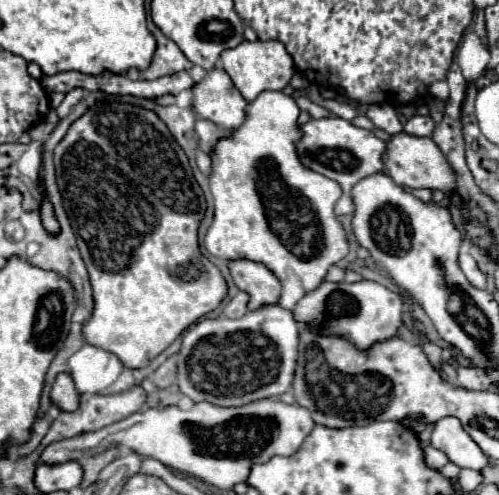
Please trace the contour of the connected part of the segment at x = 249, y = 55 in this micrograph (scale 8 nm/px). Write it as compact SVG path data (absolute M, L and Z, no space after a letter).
M243 40L239 46L221 52L219 60L245 100L255 100L263 90L283 90L289 84L295 68L293 58L285 52L285 46L279 40Z

